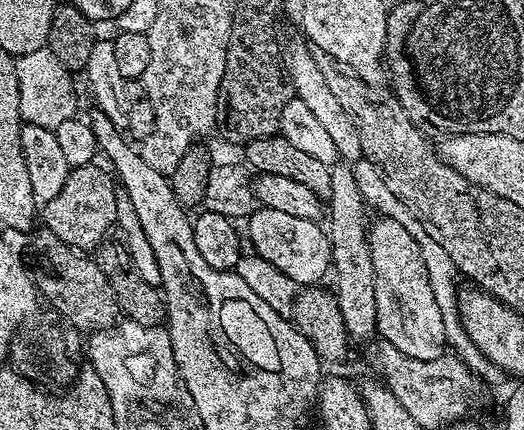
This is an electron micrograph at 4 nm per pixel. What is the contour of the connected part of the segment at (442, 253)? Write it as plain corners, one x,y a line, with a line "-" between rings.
361,158
353,163
352,173
367,205
371,209
372,207
377,208
381,217
388,217
394,222
401,223
414,241
418,242
418,246
422,250
423,261
426,262
426,271
430,276
430,285
434,290
435,301
438,302
442,319
445,322
447,347
452,350
460,350
456,348
465,347
468,344
468,335
464,333
464,327
460,321
460,302
458,291
456,292
458,273
450,254
446,254
446,250
442,250
442,246
438,246
438,242
434,242
434,238
430,238
426,226
422,226
422,222
418,222
418,218
414,218
414,214
410,214
410,210
406,210
406,206
402,206
402,202
398,202
397,196
390,191
390,186
387,186
385,178
376,164

